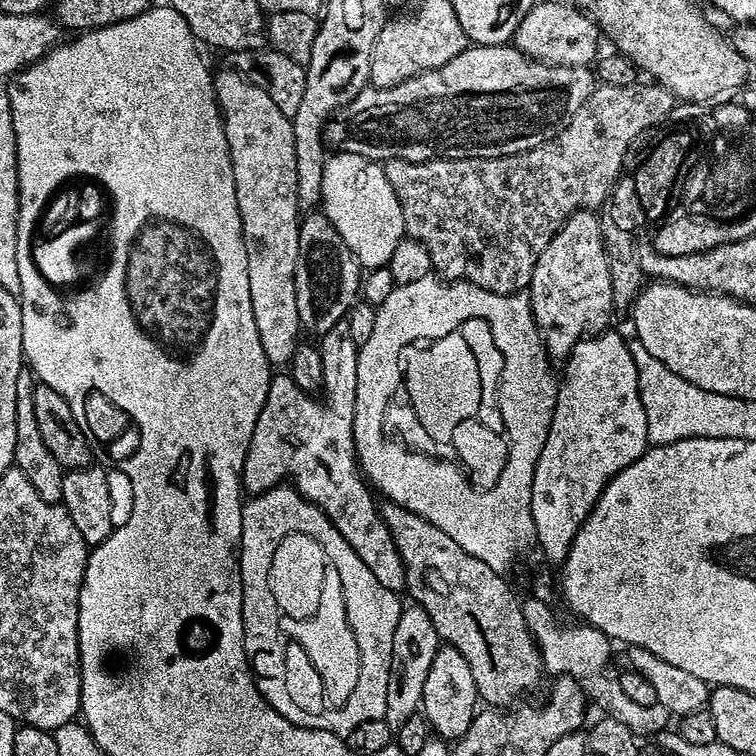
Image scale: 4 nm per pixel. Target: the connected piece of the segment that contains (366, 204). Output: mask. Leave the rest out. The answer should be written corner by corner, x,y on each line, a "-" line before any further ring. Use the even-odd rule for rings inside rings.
337,151
325,159
320,204
324,217
342,234
346,246
365,269
385,267
394,246
405,239
402,206
390,178
386,178
383,163
362,158
362,154

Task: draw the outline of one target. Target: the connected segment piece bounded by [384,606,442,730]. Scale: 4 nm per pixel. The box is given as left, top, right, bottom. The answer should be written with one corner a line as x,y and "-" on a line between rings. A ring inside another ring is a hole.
419,606
405,607
398,618
398,626
394,626
394,650
390,662
390,678
386,682
386,714
384,719
398,729
407,721
414,706
408,699
418,698
426,686
426,677
430,674
430,662
434,662
434,654
442,643
438,630
434,630
434,622
430,622
430,614

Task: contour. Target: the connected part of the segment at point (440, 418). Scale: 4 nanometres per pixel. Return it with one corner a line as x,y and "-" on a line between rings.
460,331
451,332
448,335
444,335
442,338
434,341
429,341
423,344
415,344
411,346
407,346
402,350
402,359
401,366
403,368
403,387
404,392
407,392
408,396
406,396
407,401
411,404
412,409
418,416
418,422
421,423
422,427
425,428
426,434
430,435
432,442
435,445
444,444
444,446
449,445
454,436
454,431
462,420
475,418
478,410
478,406
480,406
480,377
479,371
477,367
477,363
475,361
475,357
469,349
466,341
464,340
464,336
460,333

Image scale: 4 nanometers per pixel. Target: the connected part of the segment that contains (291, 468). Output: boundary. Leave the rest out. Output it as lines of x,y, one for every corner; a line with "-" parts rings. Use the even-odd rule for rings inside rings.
337,326
319,337
318,347
326,354
326,371
323,391
328,392
328,408
316,401
315,395
304,392
292,380
291,375
273,375
272,385
266,394
266,402
262,406
262,414
258,414
258,422
254,426
254,434
250,438
250,446
246,454
246,462
242,473
242,488
245,493
255,494
291,481
296,491
301,492
314,506
318,506
330,518
330,522
350,542
350,546
370,566
370,574
386,586
386,590
397,594
405,591
404,563
398,554
398,546
394,546
394,538
380,517
378,500
371,496
369,485
362,479
358,467
355,440
352,437
354,422
354,404
358,383
358,346
354,338
350,338
347,327

